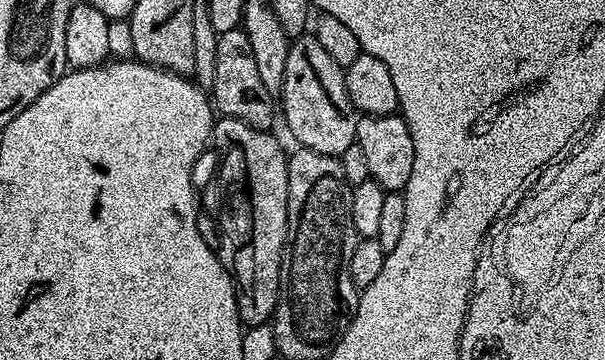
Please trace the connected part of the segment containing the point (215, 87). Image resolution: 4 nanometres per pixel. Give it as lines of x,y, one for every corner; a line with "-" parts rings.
241,29
220,34
217,41
217,65
213,69
213,85
209,89
213,107
220,116
245,121
250,127
270,128
277,119
277,103
265,89
257,74
257,61
253,61
253,49
249,37

